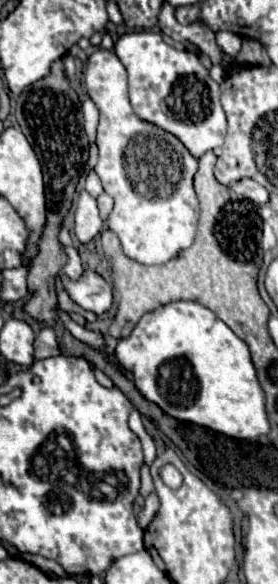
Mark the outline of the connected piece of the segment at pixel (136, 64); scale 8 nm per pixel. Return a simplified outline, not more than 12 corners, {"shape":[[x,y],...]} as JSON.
{"shape":[[120,36],[142,120],[194,158],[224,144],[220,86],[194,52]]}

